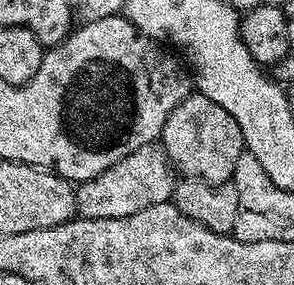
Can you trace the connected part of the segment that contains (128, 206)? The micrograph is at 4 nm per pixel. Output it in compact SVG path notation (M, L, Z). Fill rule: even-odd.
M150 142L125 156L125 160L113 164L113 168L105 168L101 176L78 183L75 204L78 213L85 218L133 216L133 212L141 212L141 208L153 208L153 204L170 202L176 181L177 174L167 159L166 150L162 145Z

